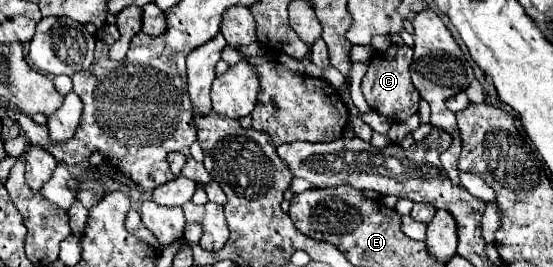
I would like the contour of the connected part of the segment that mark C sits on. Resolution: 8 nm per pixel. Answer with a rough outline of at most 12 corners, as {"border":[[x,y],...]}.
{"border":[[392,43],[362,79],[370,109],[406,121],[420,109],[412,47]]}

